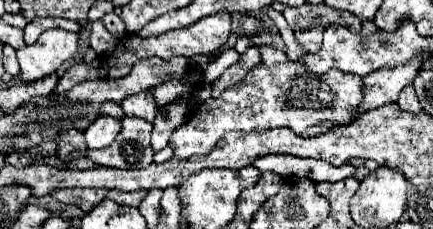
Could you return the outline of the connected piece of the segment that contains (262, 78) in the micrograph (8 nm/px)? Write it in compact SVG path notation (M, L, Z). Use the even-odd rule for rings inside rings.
M269 44L259 46L259 54L261 62L253 66L243 80L223 90L221 96L199 104L195 114L171 134L169 144L173 148L173 156L205 156L215 148L223 134L233 130L265 132L277 126L287 126L295 134L303 134L309 126L315 126L323 120L331 120L337 126L353 122L355 106L363 98L363 82L359 76L343 74L341 70L311 74L311 70L303 70L299 62L291 62L283 50Z

